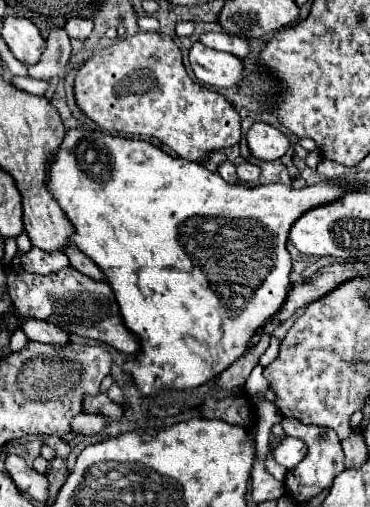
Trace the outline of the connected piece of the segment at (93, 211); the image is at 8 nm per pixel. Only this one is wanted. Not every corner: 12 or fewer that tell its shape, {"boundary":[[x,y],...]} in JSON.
{"boundary":[[69,129],[49,193],[143,347],[217,377],[287,297],[291,225],[351,191],[229,185]]}

